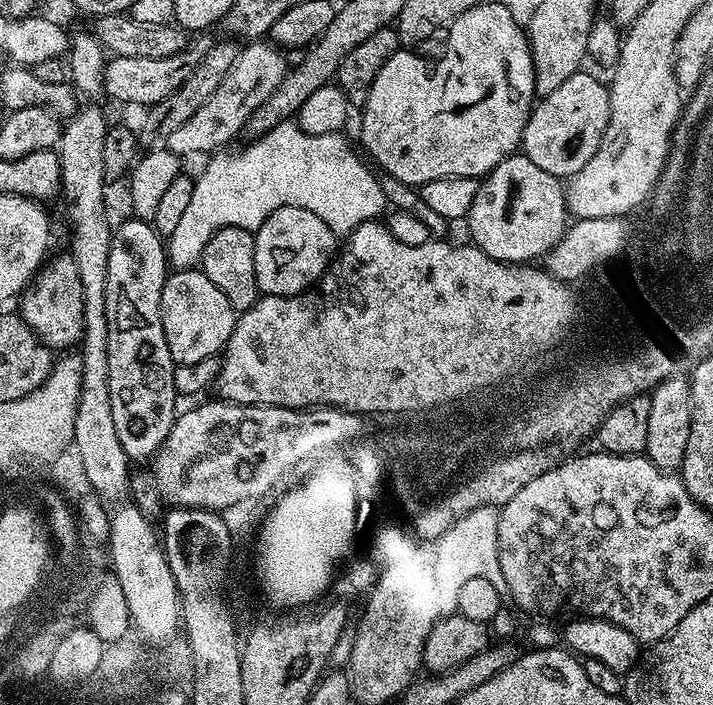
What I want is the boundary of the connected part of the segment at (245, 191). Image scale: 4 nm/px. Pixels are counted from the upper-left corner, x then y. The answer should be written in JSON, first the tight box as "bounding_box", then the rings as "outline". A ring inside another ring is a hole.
{"bounding_box":[166,122,389,269],"outline":[[[285,122],[248,143],[252,144],[237,152],[221,150],[215,153],[209,159],[212,161],[201,170],[200,177],[195,177],[194,194],[190,194],[188,207],[182,213],[174,234],[166,237],[168,263],[173,269],[197,267],[206,242],[218,230],[226,226],[238,226],[255,233],[264,219],[282,206],[298,206],[302,210],[310,210],[310,214],[318,214],[318,218],[322,218],[322,222],[326,222],[326,226],[330,226],[330,230],[338,238],[346,238],[354,229],[362,226],[362,222],[380,220],[389,207],[380,185],[380,176],[375,171],[372,173],[360,161],[361,153],[356,153],[340,132],[306,134],[296,123]]]}

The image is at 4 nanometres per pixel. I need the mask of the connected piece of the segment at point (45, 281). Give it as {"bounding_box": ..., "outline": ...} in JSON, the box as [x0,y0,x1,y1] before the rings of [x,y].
{"bounding_box":[21,254,84,350],"outline":[[[64,254],[56,261],[45,263],[36,274],[32,284],[21,295],[21,319],[35,331],[45,345],[53,350],[72,350],[84,338],[84,295],[82,278],[78,278],[78,266],[71,254]]]}

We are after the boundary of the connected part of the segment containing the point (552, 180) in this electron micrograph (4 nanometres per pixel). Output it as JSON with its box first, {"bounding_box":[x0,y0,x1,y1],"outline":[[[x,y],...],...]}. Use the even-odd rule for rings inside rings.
{"bounding_box":[466,154,570,264],"outline":[[[513,154],[507,156],[502,162],[498,162],[498,166],[494,166],[494,170],[489,172],[487,176],[480,180],[480,189],[474,198],[474,206],[470,206],[466,217],[466,225],[468,224],[468,232],[471,243],[475,247],[480,248],[486,254],[490,254],[490,258],[501,260],[504,264],[528,264],[529,262],[539,261],[547,256],[549,250],[555,246],[558,241],[564,237],[564,230],[570,223],[570,215],[568,211],[567,198],[565,196],[565,185],[562,183],[561,177],[554,174],[546,174],[546,170],[541,170],[536,163],[530,162],[530,158],[523,154]]]}

